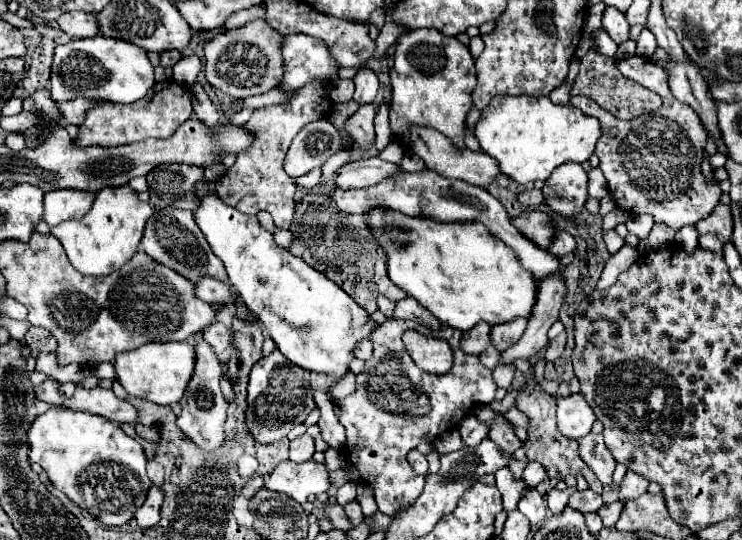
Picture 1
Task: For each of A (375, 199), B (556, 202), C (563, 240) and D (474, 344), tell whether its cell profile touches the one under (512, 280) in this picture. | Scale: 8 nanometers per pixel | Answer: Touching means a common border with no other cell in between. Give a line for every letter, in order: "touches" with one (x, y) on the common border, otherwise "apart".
A: touches (461, 221)
B: apart
C: apart
D: touches (477, 324)

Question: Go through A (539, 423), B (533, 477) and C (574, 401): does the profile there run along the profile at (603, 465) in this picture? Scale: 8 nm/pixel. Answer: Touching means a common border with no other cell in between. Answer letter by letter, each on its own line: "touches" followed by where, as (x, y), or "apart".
A: touches (588, 466)
B: apart
C: touches (584, 435)

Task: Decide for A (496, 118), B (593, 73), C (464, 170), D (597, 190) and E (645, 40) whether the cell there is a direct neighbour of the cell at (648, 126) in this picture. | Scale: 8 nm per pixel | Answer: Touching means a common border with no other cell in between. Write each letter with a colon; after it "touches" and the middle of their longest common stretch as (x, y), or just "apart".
A: touches (591, 116)
B: touches (631, 80)
C: apart
D: touches (605, 178)
E: touches (643, 56)

